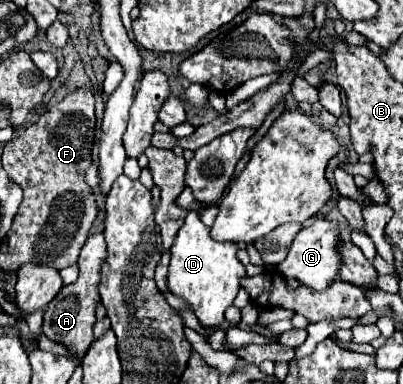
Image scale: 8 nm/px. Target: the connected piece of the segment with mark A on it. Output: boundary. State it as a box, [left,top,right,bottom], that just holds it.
[42,233,106,361]

